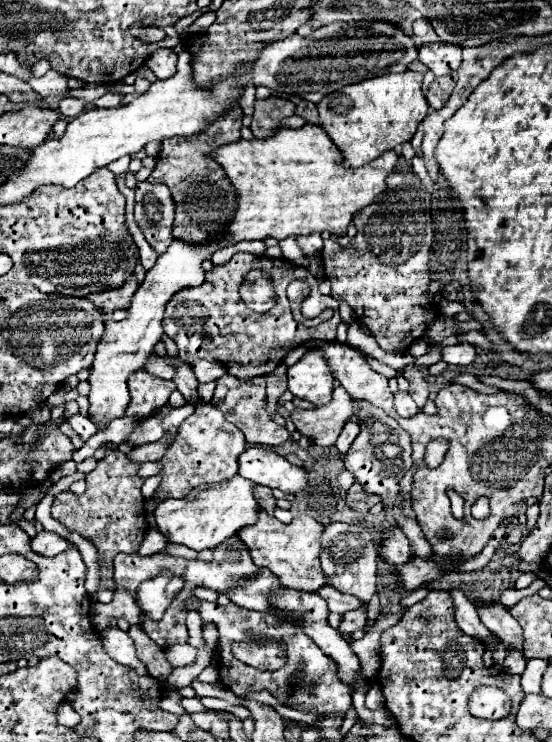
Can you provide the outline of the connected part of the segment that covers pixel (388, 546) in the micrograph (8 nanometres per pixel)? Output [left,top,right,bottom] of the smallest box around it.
[382,528,414,564]

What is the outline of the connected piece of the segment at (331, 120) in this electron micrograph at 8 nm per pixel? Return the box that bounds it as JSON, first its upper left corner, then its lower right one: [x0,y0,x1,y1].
[318,72,428,168]

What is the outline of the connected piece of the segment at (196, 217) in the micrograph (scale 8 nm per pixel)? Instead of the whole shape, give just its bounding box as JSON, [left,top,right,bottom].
[148,104,242,244]

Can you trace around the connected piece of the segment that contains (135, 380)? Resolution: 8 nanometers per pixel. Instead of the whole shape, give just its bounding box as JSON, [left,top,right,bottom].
[126,370,176,420]

